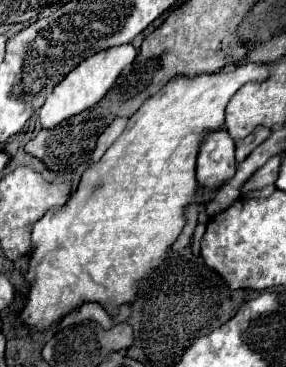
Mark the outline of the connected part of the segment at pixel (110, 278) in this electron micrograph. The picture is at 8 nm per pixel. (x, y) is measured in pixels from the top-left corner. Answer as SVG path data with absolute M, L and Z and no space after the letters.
M241 65L229 73L199 75L195 79L175 77L139 107L121 137L81 175L81 181L69 201L63 207L49 209L33 225L33 255L25 275L31 291L21 313L21 319L29 327L43 331L85 301L101 303L107 313L113 313L117 305L135 299L139 281L163 261L185 225L183 209L193 201L197 189L195 159L201 135L223 127L225 107L239 87L249 81L263 81L267 75L267 65Z

